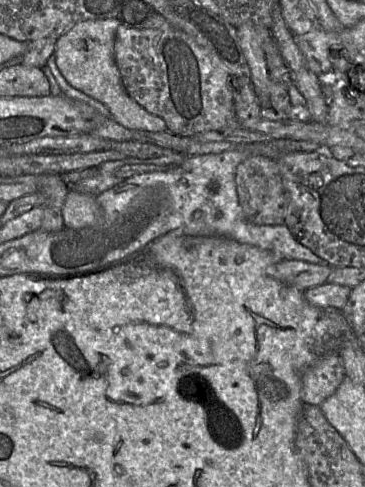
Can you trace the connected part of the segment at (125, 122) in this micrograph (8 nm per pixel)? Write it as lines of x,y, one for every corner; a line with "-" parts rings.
118,19
77,23
56,39
56,64
73,88
104,104
109,110
109,117
122,127
132,131
166,132
164,120
140,106
124,88
114,57
116,31
120,24

